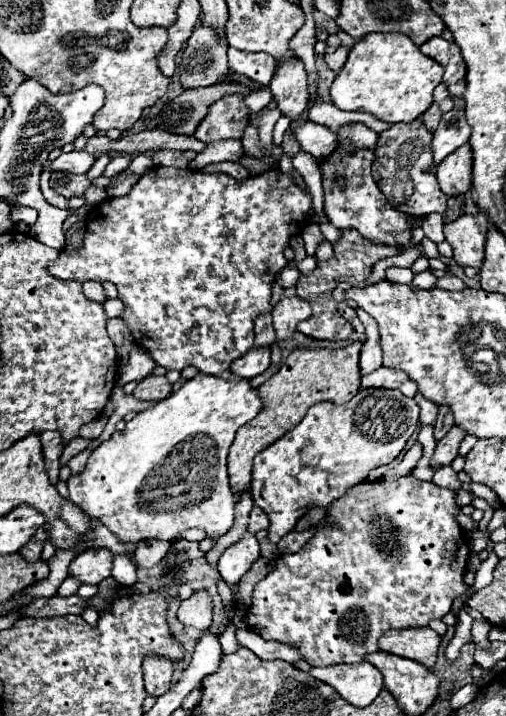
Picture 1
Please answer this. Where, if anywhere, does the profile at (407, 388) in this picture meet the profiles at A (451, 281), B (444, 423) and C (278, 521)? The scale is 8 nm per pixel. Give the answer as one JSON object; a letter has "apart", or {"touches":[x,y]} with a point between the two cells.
{"A":"apart","B":"apart","C":{"touches":[388,389]}}

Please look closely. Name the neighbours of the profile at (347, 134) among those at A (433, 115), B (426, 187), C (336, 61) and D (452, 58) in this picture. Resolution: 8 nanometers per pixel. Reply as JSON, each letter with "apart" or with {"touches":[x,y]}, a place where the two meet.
{"A":"apart","B":{"touches":[376,141]},"C":"apart","D":"apart"}

